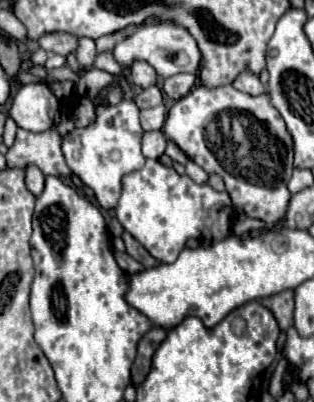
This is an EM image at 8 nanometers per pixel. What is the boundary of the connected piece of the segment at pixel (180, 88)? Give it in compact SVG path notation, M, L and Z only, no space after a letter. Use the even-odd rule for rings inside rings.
M177 74L177 76L171 76L171 78L165 78L165 84L163 84L163 90L169 98L173 100L179 100L181 96L185 96L191 86L195 84L195 74Z

